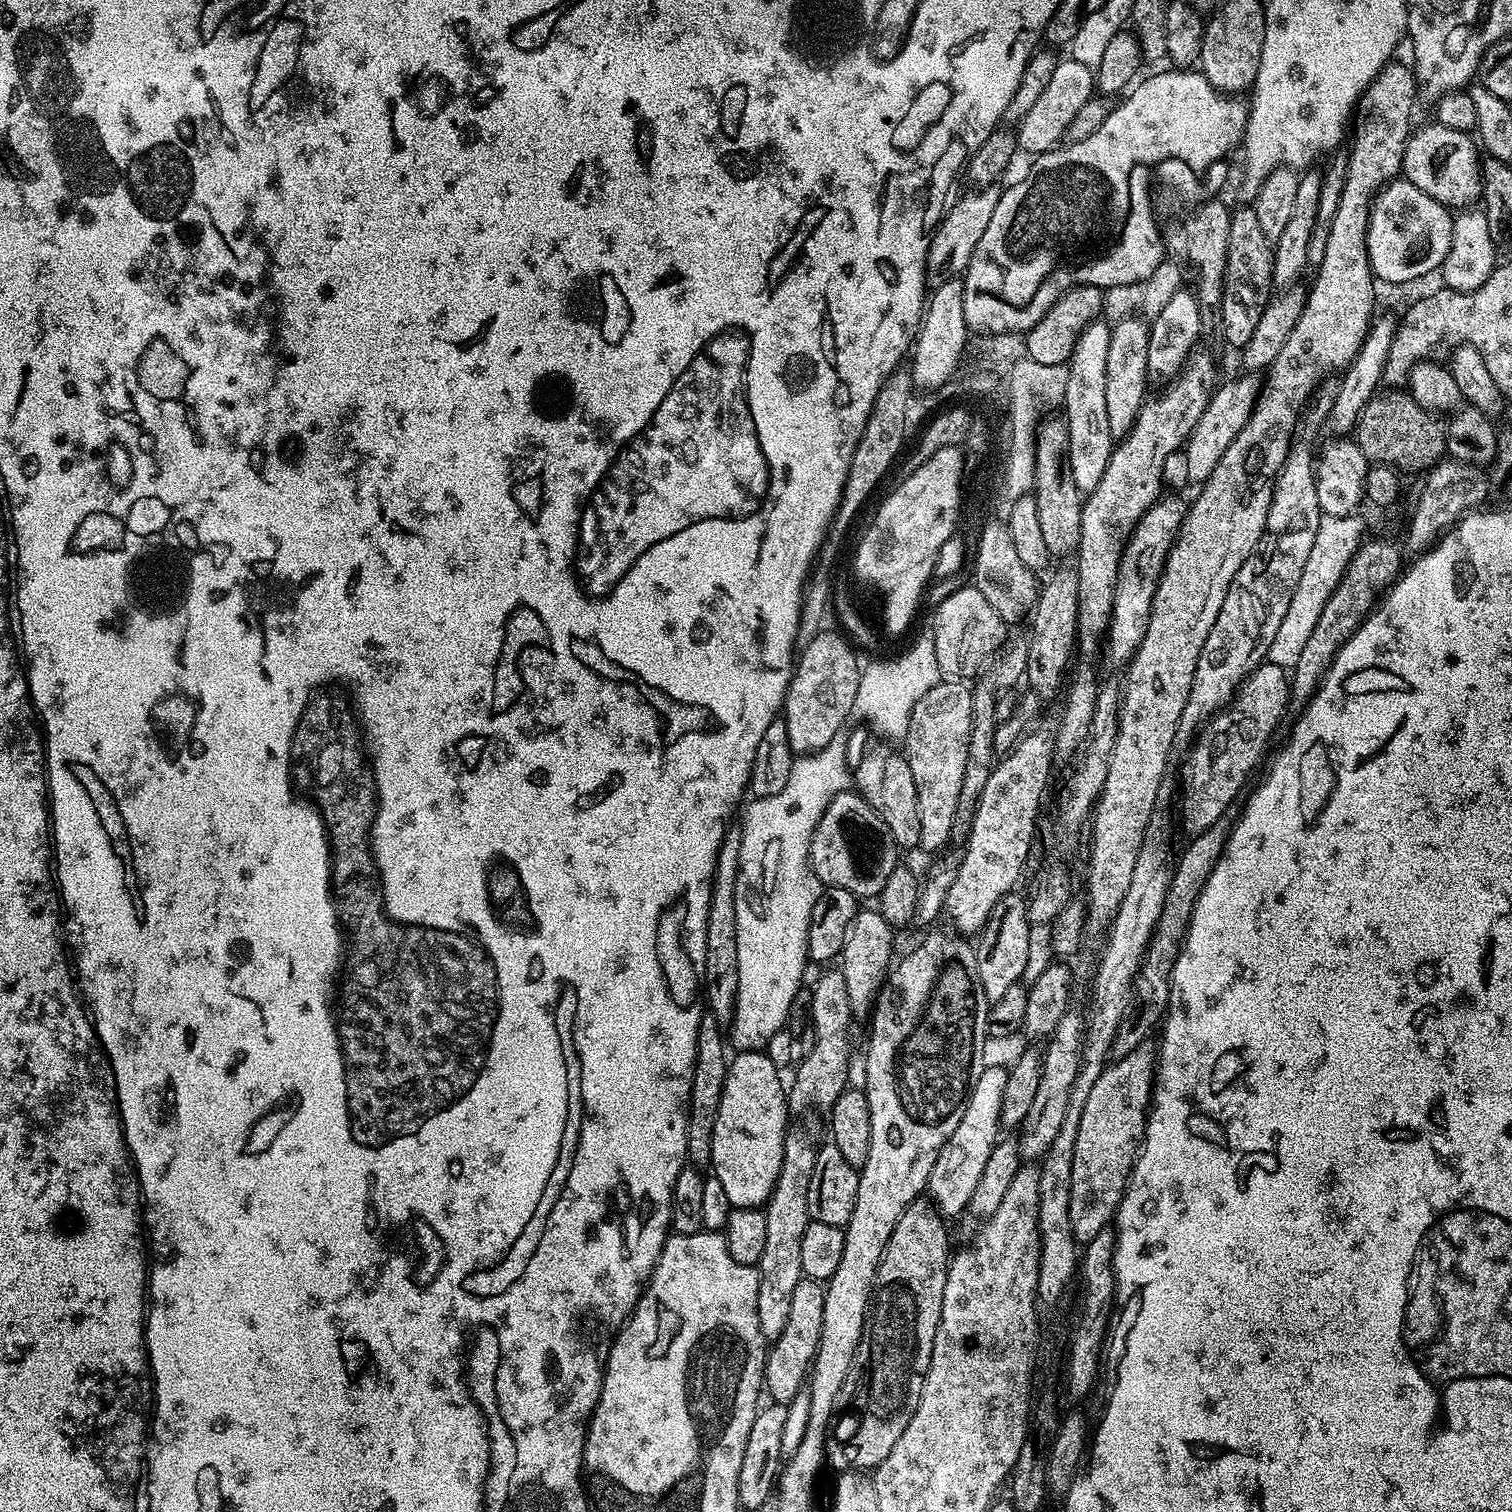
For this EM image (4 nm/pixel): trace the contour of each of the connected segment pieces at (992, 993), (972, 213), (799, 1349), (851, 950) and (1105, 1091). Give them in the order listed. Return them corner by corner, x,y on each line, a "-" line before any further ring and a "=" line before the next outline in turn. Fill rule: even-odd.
1013,890
1011,892
1007,892
1002,899
994,906
994,910
990,910
990,914
988,915
988,921
984,924
984,927
980,929
978,933
978,939
980,941
975,941
974,947
976,950
976,961
978,962
978,978
982,978
982,990
986,994
986,998
988,999
989,1005
994,1005
998,1002
998,998
1003,998
1006,994
1006,990
1010,990
1010,986
1014,986
1015,984
1021,983
1024,979
1024,971
1026,970
1026,957
1028,952
1028,947
1030,946
1030,930
1032,929
1032,924
1028,921
1028,901
1022,895
1019,896
1019,891
=
993,182
979,190
968,191
972,192
966,193
957,204
955,201
947,209
944,219
940,221
940,227
932,236
926,262
926,280
929,285
935,286
947,280
957,279
967,272
970,258
978,242
982,242
982,234
986,234
986,226
990,226
990,218
994,218
994,210
1000,201
1001,185
=
802,1278
798,1286
794,1286
794,1294
790,1297
790,1314
786,1317
786,1328
778,1338
771,1341
764,1358
764,1382
763,1387
772,1395
771,1399
777,1404
787,1405
805,1387
809,1377
813,1361
816,1359
818,1342
822,1338
822,1306
824,1305
825,1285
818,1280
=
875,907
857,911
854,922
850,926
844,949
838,957
838,971
846,978
846,994
850,994
850,1006
853,1017
867,1017
874,1007
876,993
884,987
885,979
893,963
892,956
893,925
882,918
=
1145,1042
1130,1050
1130,1054
1113,1059
1104,1073
1094,1082
1086,1106
1082,1106
1082,1118
1078,1122
1078,1138
1074,1138
1074,1166
1070,1170
1070,1230
1078,1242
1087,1242
1098,1230
1113,1223
1116,1208
1128,1187
1132,1166
1136,1162
1144,1128
1148,1124
1148,1110
1152,1103
1152,1089
1156,1078
1157,1053
1153,1045

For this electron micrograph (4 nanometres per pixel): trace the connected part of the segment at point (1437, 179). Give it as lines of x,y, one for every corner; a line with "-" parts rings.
1429,122
1415,129
1406,142
1403,175
1418,186
1422,194
1430,194
1449,210
1464,210
1480,200
1480,166
1482,156
1478,144
1469,133

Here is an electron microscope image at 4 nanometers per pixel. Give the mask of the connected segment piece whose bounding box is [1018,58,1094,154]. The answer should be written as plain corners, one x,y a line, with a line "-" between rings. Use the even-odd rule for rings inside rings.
1071,58
1061,59
1057,63
1050,83
1046,90
1042,90
1038,102
1030,106
1030,114
1022,118
1018,125
1018,144
1031,154
1050,152
1064,140
1066,126
1078,115
1078,110
1086,106
1094,96
1094,72
1093,69
1082,66
1082,62

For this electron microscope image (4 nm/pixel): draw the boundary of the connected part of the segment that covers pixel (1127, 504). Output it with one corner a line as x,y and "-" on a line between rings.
1193,351
1179,376
1167,381
1156,397
1153,395
1145,399
1134,426
1113,447
1110,462
1106,462
1106,474
1102,474
1102,482
1098,482
1098,486
1094,486
1094,490
1083,497
1082,534
1078,549
1080,613
1076,627
1079,655
1081,652
1088,660
1095,658
1099,648
1101,651
1101,641
1108,630
1124,545
1135,530
1137,520
1142,519
1144,513
1161,499
1160,479
1164,476
1164,467
1175,452
1177,455
1183,449
1198,418
1202,418
1202,410
1206,410
1208,405
1208,383
1216,372
1216,366
1210,353
1200,351

